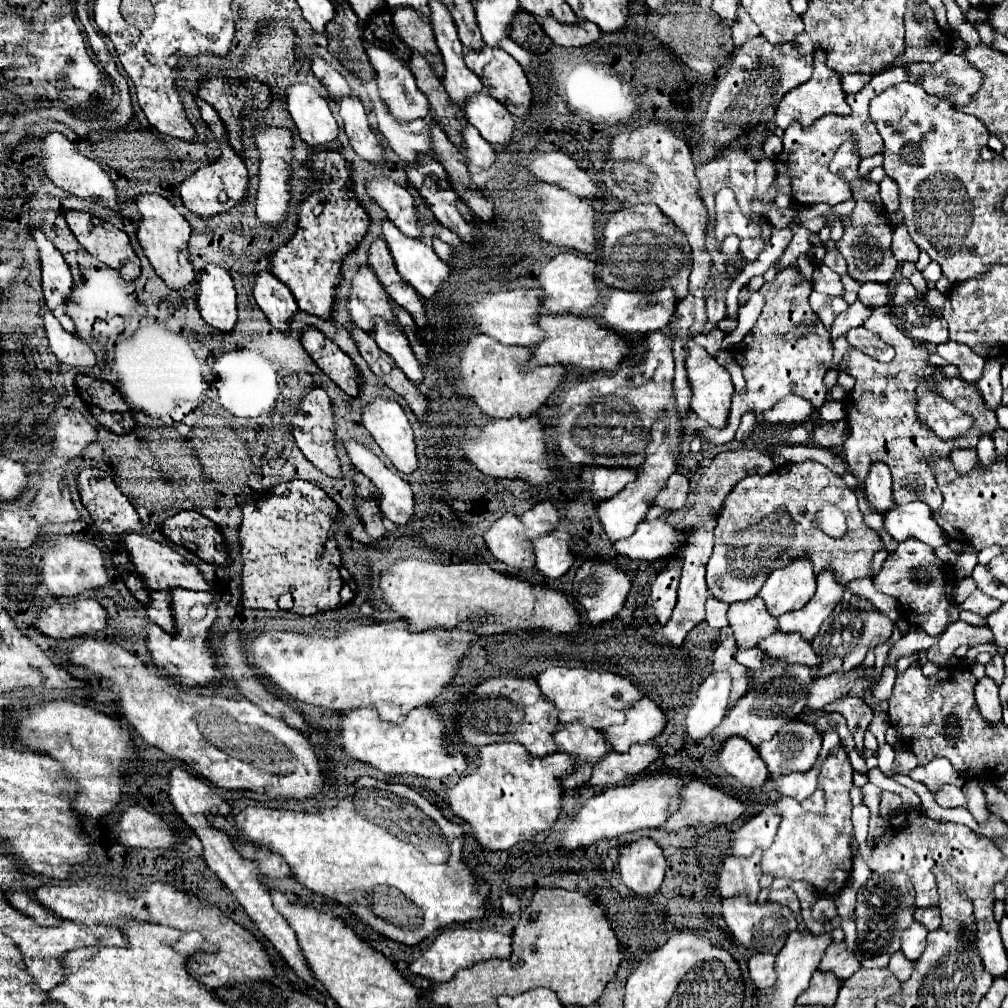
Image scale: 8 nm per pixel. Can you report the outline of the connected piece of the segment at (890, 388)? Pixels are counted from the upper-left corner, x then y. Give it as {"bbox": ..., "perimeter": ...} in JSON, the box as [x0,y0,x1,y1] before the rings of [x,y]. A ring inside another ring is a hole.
{"bbox":[844,306,998,510],"perimeter":[[[890,306],[876,308],[874,314],[866,320],[864,328],[874,330],[880,338],[884,338],[886,344],[894,346],[896,358],[888,364],[876,364],[872,358],[868,358],[864,352],[856,348],[848,350],[846,372],[856,380],[854,390],[848,392],[846,396],[846,400],[850,400],[846,406],[850,436],[844,442],[848,469],[855,477],[864,481],[868,475],[870,462],[884,462],[890,468],[893,499],[897,506],[920,500],[928,504],[932,510],[938,510],[942,506],[942,492],[938,490],[928,458],[935,455],[946,458],[954,450],[954,446],[956,448],[976,446],[980,434],[992,434],[996,430],[998,426],[996,416],[982,404],[982,396],[972,382],[960,378],[946,380],[946,376],[942,376],[942,372],[938,372],[938,368],[928,362],[928,350],[898,328],[898,322],[894,320]],[[922,380],[930,380],[930,384],[934,384],[934,392],[950,400],[956,408],[960,408],[968,416],[974,416],[974,432],[966,432],[966,436],[960,436],[958,440],[950,442],[938,440],[938,436],[934,436],[934,432],[930,432],[916,416],[914,400],[916,400],[916,388]]]}

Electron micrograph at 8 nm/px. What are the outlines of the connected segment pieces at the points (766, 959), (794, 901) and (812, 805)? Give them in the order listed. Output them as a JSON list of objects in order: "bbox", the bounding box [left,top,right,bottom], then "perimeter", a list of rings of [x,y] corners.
[{"bbox":[748,954,776,988],"perimeter":[[[754,954],[748,962],[752,982],[758,988],[770,988],[774,986],[774,960],[776,956],[772,954]]]},{"bbox":[770,888,800,912],"perimeter":[[[790,888],[772,890],[772,892],[770,892],[770,900],[772,900],[772,902],[778,902],[778,904],[782,904],[782,906],[788,906],[792,912],[800,912],[799,900]]]},{"bbox":[802,790,824,814],"perimeter":[[[816,790],[808,800],[802,802],[802,808],[806,812],[814,812],[814,814],[822,814],[824,812],[824,794],[822,790]]]}]

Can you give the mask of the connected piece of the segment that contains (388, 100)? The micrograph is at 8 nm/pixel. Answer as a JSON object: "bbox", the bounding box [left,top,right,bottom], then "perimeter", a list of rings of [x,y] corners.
{"bbox":[366,46,428,122],"perimeter":[[[368,46],[366,48],[370,62],[376,70],[376,82],[378,82],[378,94],[382,98],[382,102],[386,104],[388,112],[398,120],[398,122],[410,122],[416,118],[426,118],[428,116],[428,100],[426,96],[418,90],[414,74],[410,72],[410,68],[398,60],[394,54],[390,54],[384,48],[376,48],[376,46]]]}

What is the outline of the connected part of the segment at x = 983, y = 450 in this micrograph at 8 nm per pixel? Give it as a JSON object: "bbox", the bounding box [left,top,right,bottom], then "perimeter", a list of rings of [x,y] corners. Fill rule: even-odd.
{"bbox":[976,436,996,466],"perimeter":[[[982,436],[976,448],[978,448],[978,462],[980,462],[980,466],[990,466],[996,460],[996,456],[994,456],[994,442],[990,440],[990,436]]]}

